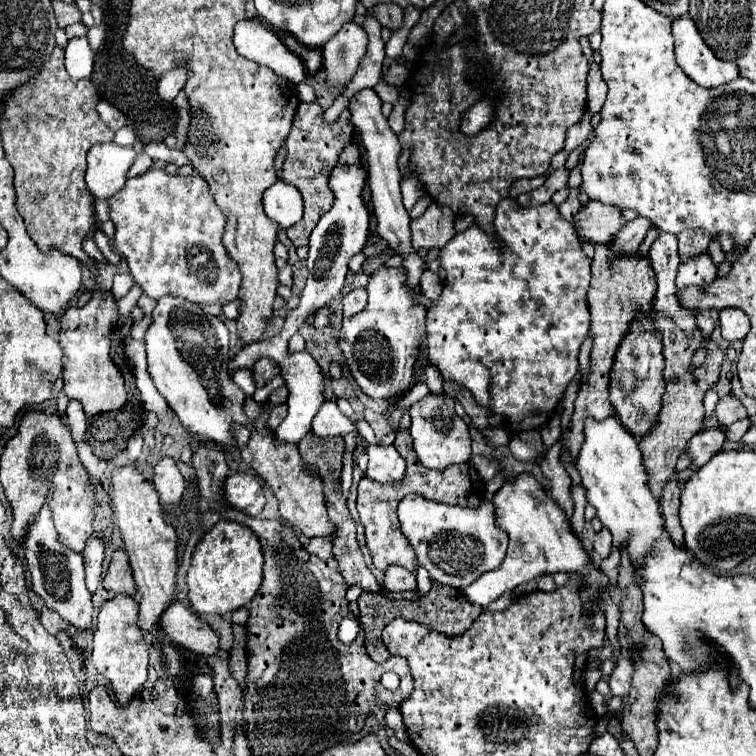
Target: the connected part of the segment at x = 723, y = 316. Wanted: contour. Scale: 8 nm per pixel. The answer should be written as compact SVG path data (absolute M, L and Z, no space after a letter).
M722 309L720 311L720 333L726 341L736 343L742 341L750 331L750 319L738 309Z

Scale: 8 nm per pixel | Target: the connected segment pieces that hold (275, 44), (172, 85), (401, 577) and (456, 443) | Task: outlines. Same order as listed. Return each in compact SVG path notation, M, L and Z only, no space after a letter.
M244 19L234 27L232 35L236 51L268 69L272 69L278 77L298 85L306 77L306 69L302 61L284 47L284 43L264 25L254 19Z
M176 67L166 71L166 75L162 75L162 79L158 81L158 95L162 97L162 101L172 101L178 91L186 85L188 79L188 71L184 67Z
M392 565L386 571L386 579L384 579L384 587L390 593L404 593L404 591L416 591L416 575L406 571L404 567Z
M428 393L422 401L414 403L408 409L408 413L412 417L410 433L414 437L414 449L418 453L418 459L428 469L446 469L448 465L470 461L470 455L472 455L470 431L468 431L468 425L456 415L452 397Z

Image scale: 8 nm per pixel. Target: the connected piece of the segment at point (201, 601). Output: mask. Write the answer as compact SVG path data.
M218 521L196 545L186 575L190 609L198 615L226 615L246 607L262 583L262 547L258 537L240 523Z

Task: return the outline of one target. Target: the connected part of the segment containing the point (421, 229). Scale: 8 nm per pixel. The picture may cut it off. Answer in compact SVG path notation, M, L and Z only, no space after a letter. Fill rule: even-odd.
M432 203L426 213L410 223L414 249L442 249L454 239L454 213L448 207Z

